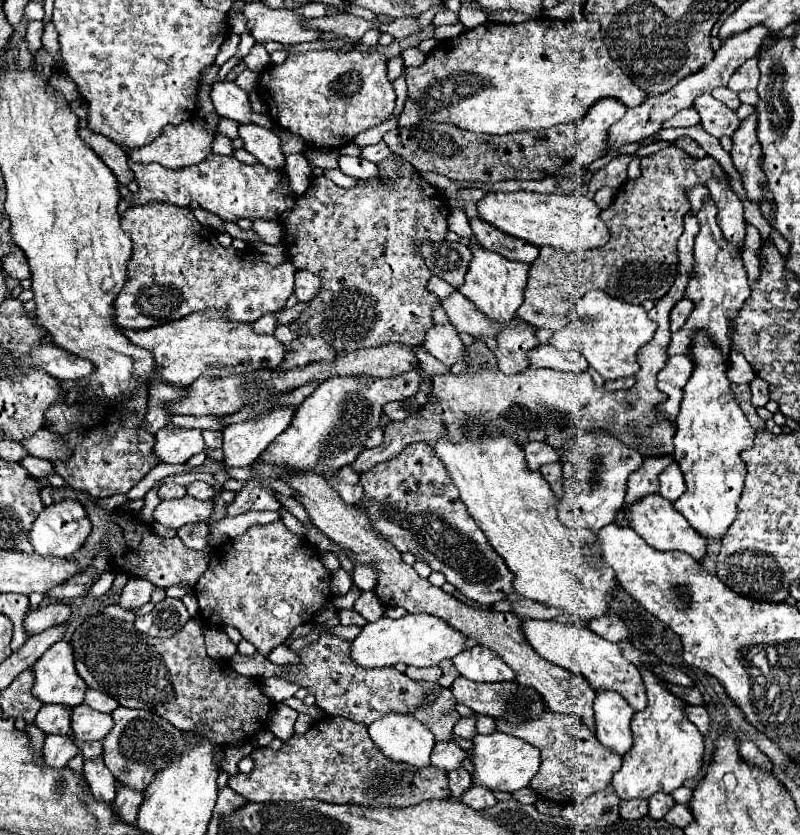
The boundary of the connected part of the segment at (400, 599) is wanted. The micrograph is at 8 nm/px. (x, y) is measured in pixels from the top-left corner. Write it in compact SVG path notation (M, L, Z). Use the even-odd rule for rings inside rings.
M299 473L299 475L289 475L283 479L289 483L297 493L297 501L303 503L307 509L311 523L317 525L329 539L333 539L337 545L349 551L349 559L353 563L367 563L369 567L375 567L379 571L379 579L375 585L375 593L381 599L385 607L403 607L409 613L427 613L435 615L443 621L447 621L453 629L463 633L469 639L477 639L479 645L489 647L495 651L513 671L517 671L515 681L523 683L527 687L533 687L535 691L541 693L545 699L545 705L549 711L555 713L577 713L583 723L595 731L593 727L593 699L595 691L587 683L587 679L581 673L571 673L559 665L553 665L541 655L537 655L533 649L529 649L523 633L521 633L521 621L513 613L499 613L491 607L471 607L455 599L453 595L445 593L441 587L435 587L429 583L429 579L423 579L415 573L411 565L407 565L401 559L401 553L395 549L393 543L389 543L379 531L373 529L369 523L369 515L361 511L359 507L345 505L345 501L337 495L337 491L317 473Z

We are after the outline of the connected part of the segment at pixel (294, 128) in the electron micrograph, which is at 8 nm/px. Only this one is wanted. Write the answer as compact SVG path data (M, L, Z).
M307 51L293 53L281 65L269 65L261 73L259 83L261 99L267 103L267 113L287 131L303 137L313 147L339 149L351 143L361 131L381 125L393 115L395 109L395 91L387 81L387 59L377 51L359 53L359 51Z

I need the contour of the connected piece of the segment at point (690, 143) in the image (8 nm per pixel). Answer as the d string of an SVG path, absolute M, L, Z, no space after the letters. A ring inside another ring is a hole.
M681 137L681 139L674 141L673 145L679 147L679 149L683 149L683 151L685 151L689 157L693 157L693 159L703 159L703 157L707 157L707 153L703 151L703 147L697 145L693 139Z

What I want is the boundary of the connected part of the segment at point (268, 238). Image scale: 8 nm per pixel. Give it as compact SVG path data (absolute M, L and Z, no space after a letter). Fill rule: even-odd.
M253 219L253 227L251 227L257 237L265 243L271 245L279 245L281 237L283 237L283 225L279 221L265 221L265 219Z

